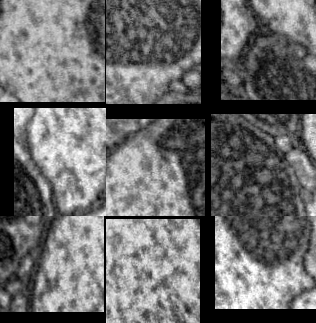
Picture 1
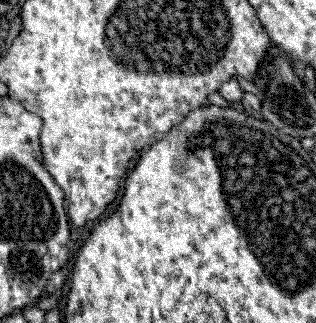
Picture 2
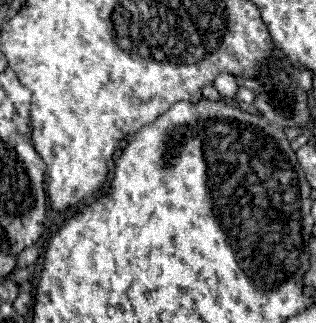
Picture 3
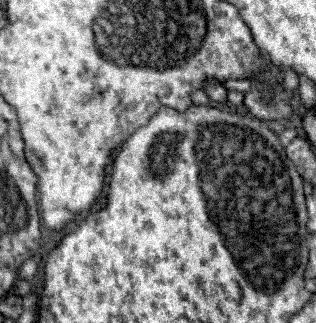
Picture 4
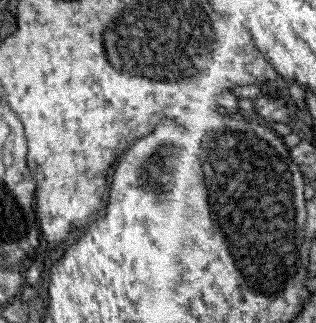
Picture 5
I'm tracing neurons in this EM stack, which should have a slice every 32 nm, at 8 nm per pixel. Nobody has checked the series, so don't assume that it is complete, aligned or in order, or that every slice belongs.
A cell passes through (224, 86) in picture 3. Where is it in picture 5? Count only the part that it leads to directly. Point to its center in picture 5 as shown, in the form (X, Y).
(228, 101)

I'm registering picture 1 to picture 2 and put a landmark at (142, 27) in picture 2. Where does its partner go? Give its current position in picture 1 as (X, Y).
(115, 19)

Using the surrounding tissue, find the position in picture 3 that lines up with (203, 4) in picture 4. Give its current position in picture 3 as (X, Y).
(224, 3)

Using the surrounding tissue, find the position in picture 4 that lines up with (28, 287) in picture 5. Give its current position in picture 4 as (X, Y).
(23, 279)

